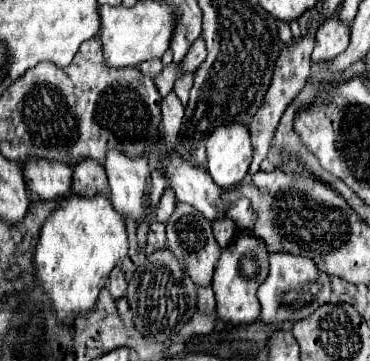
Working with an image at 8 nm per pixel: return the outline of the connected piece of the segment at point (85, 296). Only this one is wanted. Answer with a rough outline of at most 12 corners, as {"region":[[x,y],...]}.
{"region":[[103,194],[47,218],[35,274],[67,322],[93,310],[129,250]]}

